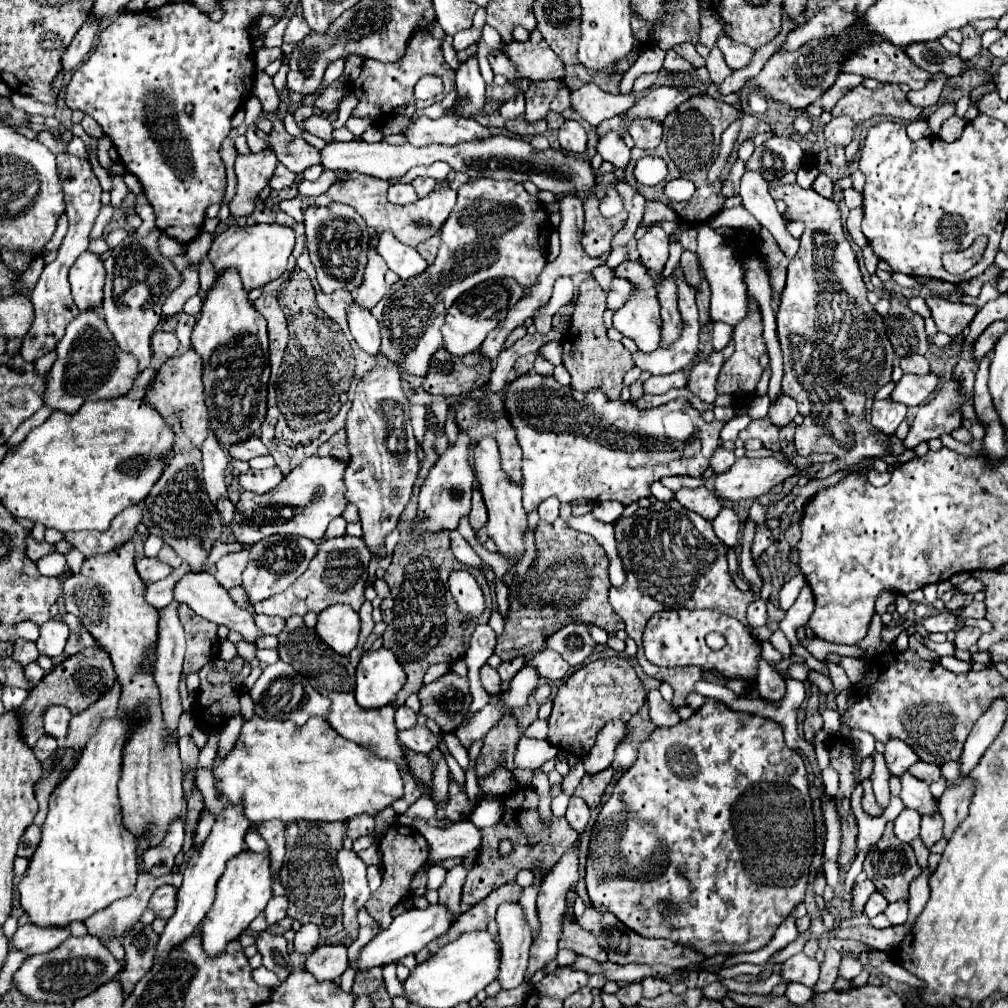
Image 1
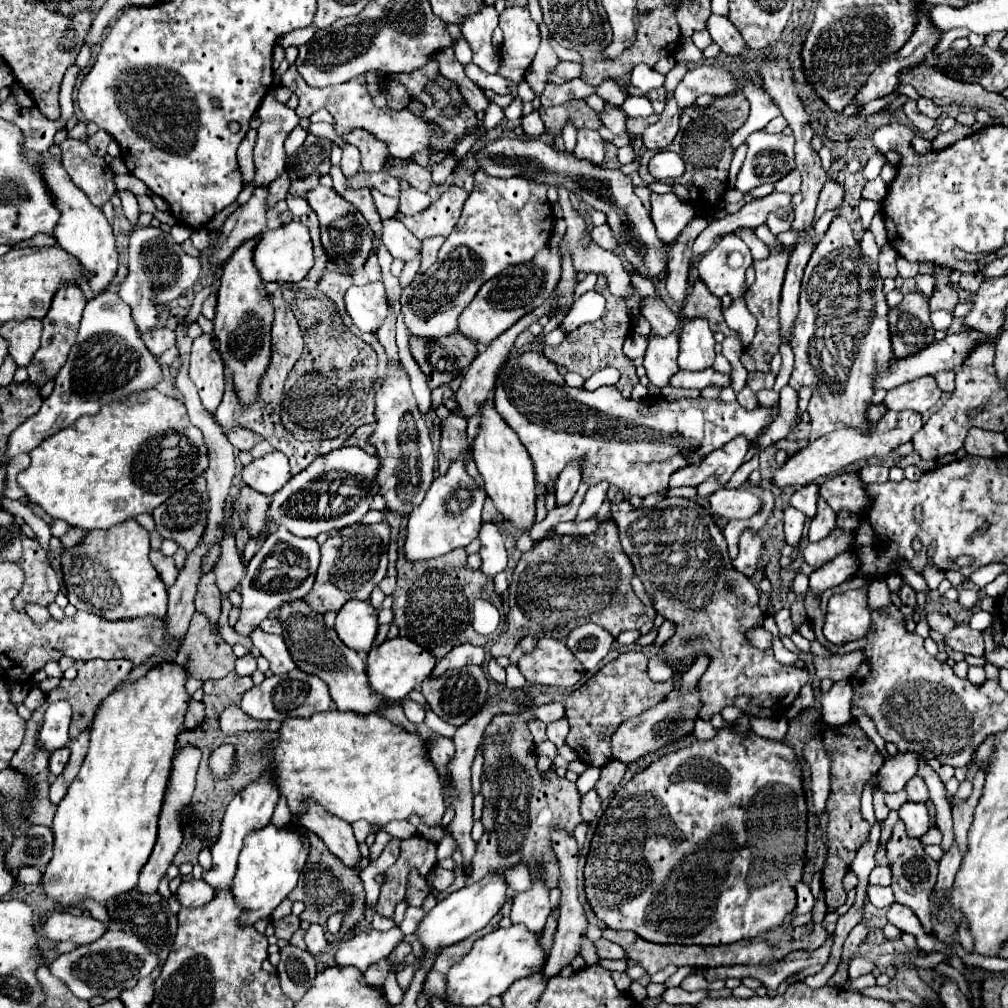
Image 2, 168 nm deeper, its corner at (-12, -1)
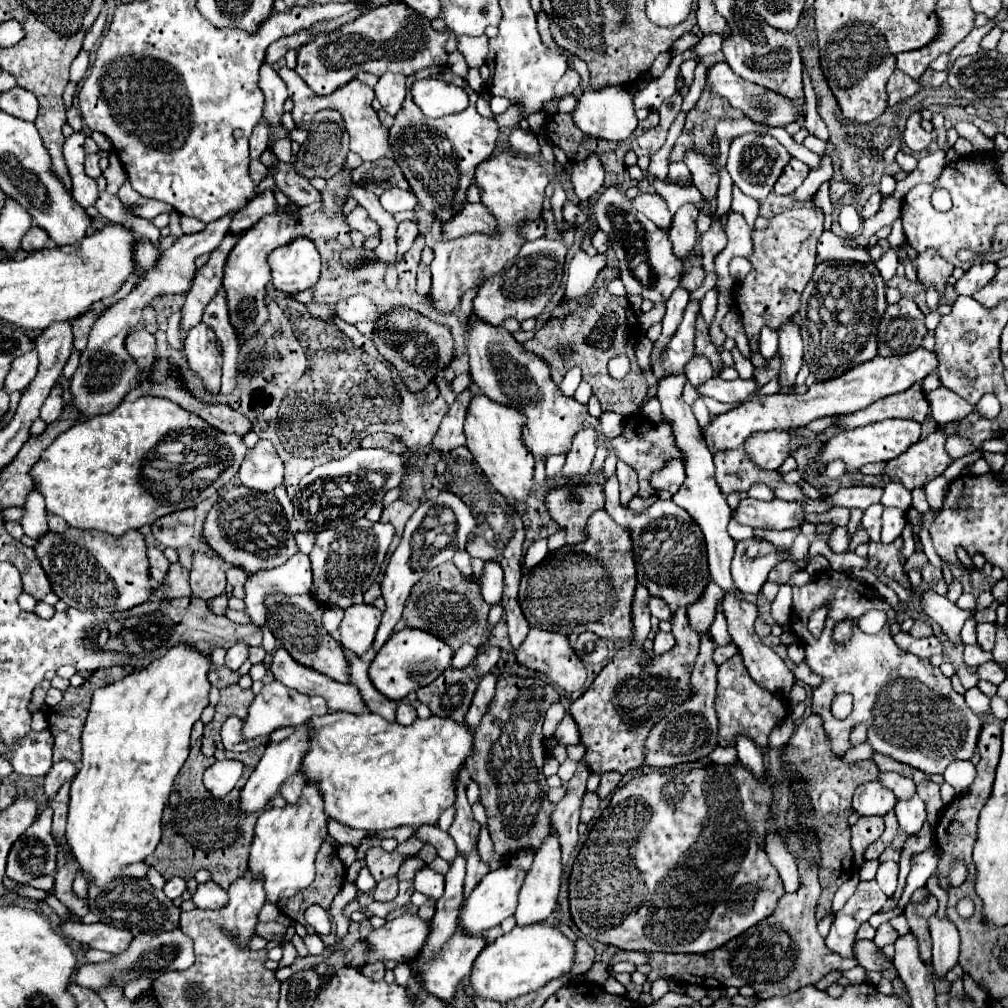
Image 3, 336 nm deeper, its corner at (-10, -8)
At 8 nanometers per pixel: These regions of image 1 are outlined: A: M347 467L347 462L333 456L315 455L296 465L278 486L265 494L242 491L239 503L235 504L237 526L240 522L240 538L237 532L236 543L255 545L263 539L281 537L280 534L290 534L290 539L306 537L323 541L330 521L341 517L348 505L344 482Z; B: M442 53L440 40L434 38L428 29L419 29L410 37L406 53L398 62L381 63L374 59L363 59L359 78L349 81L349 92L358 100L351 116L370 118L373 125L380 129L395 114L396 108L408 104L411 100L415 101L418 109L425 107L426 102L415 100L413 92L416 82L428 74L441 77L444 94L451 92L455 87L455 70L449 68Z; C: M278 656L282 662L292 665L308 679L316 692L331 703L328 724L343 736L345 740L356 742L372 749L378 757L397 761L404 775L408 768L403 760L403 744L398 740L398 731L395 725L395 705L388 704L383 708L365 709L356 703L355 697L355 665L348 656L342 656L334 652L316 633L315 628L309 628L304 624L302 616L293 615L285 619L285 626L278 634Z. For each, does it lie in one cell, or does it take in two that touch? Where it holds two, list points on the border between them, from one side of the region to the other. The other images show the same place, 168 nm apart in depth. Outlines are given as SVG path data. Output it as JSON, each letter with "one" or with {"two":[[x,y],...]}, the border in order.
{"A":"one","B":"one","C":"one"}

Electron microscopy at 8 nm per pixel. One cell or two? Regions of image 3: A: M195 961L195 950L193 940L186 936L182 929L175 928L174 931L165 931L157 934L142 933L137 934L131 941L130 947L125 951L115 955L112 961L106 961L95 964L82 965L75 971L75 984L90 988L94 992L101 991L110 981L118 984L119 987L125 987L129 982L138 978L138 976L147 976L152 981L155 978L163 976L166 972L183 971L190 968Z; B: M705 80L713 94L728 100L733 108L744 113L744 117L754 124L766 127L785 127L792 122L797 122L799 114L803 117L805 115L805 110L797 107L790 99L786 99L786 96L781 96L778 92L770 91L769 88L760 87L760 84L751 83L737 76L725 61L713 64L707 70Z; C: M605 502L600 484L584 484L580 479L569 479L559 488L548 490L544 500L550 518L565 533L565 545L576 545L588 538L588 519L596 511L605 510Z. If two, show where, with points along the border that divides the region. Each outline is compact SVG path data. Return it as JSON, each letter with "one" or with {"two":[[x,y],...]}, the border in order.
{"A":"one","B":"one","C":"one"}

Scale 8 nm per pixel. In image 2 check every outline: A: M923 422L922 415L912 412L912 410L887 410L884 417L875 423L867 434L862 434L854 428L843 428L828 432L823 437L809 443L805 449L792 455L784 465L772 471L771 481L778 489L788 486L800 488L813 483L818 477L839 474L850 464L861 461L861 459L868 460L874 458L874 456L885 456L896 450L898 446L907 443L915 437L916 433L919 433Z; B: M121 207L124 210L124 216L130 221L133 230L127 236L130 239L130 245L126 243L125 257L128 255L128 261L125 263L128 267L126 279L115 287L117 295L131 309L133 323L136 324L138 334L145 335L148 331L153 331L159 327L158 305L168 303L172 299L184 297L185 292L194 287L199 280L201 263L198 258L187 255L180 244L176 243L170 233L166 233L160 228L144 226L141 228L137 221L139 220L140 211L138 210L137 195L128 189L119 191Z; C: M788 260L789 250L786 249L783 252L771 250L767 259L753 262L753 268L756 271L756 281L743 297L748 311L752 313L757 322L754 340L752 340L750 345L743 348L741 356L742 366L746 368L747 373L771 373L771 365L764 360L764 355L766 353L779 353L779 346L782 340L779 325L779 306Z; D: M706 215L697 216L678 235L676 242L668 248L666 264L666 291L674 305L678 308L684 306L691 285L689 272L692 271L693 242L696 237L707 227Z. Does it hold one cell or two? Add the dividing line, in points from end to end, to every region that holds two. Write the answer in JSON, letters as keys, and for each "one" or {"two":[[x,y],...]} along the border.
{"A":"one","B":"one","C":"one","D":"one"}

